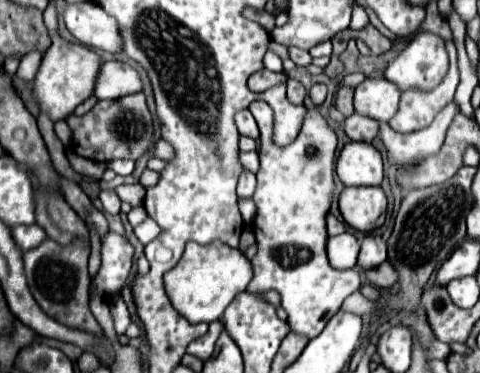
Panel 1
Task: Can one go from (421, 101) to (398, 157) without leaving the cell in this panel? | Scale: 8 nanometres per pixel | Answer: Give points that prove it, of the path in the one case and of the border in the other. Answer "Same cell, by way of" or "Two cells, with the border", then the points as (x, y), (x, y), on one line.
Two cells, with the border (388, 123), (396, 132), (410, 133), (417, 132), (418, 130), (423, 130), (425, 127), (428, 127), (434, 121), (434, 118), (454, 99)

